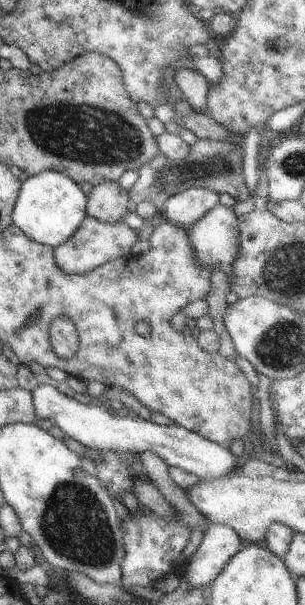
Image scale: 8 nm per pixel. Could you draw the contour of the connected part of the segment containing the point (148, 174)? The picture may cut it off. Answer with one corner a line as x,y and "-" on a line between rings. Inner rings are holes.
198,139
191,145
191,152
185,156
185,160
173,161
159,153
150,163
138,170
138,180
128,191
129,199
135,201
136,204
141,204
145,200
152,201
161,213
164,204
174,194
188,188
203,187
211,189
218,195
228,192
236,202
245,202
251,196
251,192
245,182
244,157
245,150
241,144
231,144
229,140
213,139

